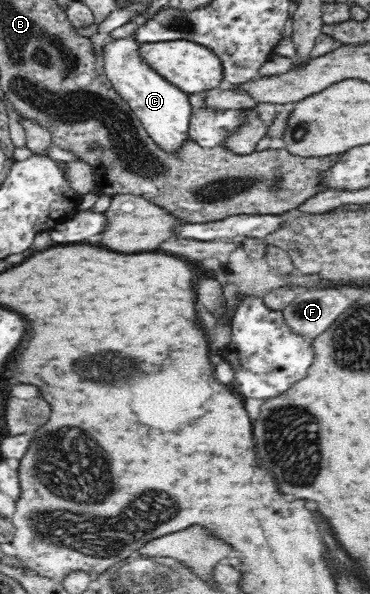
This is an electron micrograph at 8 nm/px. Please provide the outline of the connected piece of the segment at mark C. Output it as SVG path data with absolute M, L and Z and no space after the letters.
M132 35L120 39L110 38L102 49L103 68L113 88L128 103L150 137L164 151L172 153L189 139L187 131L192 111L190 97L146 63L139 50L141 45Z

